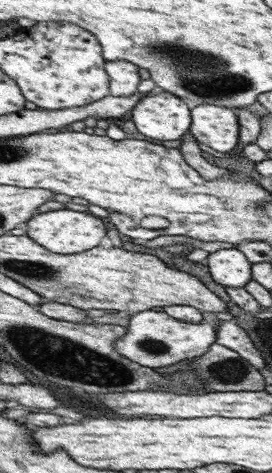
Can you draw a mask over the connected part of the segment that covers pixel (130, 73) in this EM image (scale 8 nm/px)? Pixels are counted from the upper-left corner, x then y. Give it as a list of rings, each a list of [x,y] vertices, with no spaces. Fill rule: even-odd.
[[[114,60],[106,61],[106,71],[110,77],[111,96],[131,96],[137,91],[137,86],[141,82],[138,66],[131,61]]]

